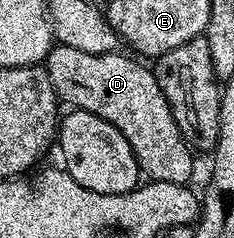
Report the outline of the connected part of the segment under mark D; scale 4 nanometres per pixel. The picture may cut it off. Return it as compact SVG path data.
M56 43L47 54L45 67L49 74L49 82L53 86L56 97L64 105L72 109L84 108L86 112L97 114L105 122L109 122L129 142L133 154L139 163L140 173L148 181L160 180L186 185L191 176L192 149L184 140L181 130L177 130L177 122L173 118L173 110L169 110L169 102L165 102L165 94L161 94L161 86L157 82L154 71L147 68L138 59L130 60L127 56L119 56L118 51L105 54L85 53L84 50Z

